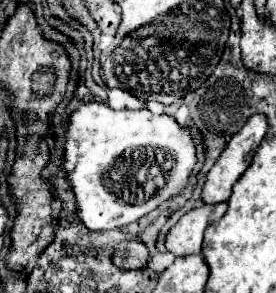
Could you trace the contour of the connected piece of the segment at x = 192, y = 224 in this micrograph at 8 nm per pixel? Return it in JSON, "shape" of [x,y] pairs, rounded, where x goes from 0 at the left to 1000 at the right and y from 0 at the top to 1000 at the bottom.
{"shape":[[[819,689],[797,696],[732,696],[681,730],[667,730],[638,771],[601,805],[601,846],[630,860],[638,874],[681,874],[717,867],[732,853],[739,785],[768,758],[797,751],[812,724],[826,717]]]}

